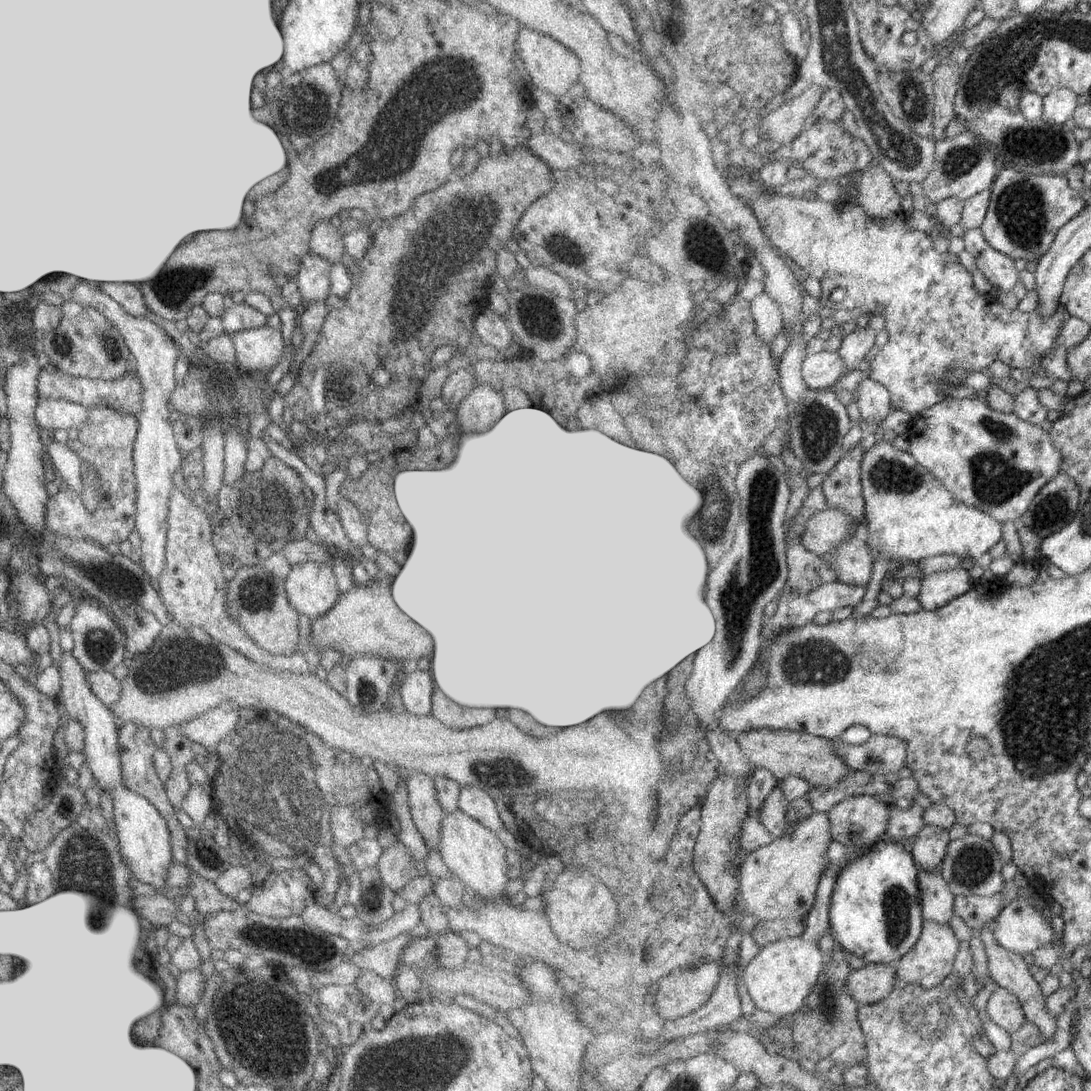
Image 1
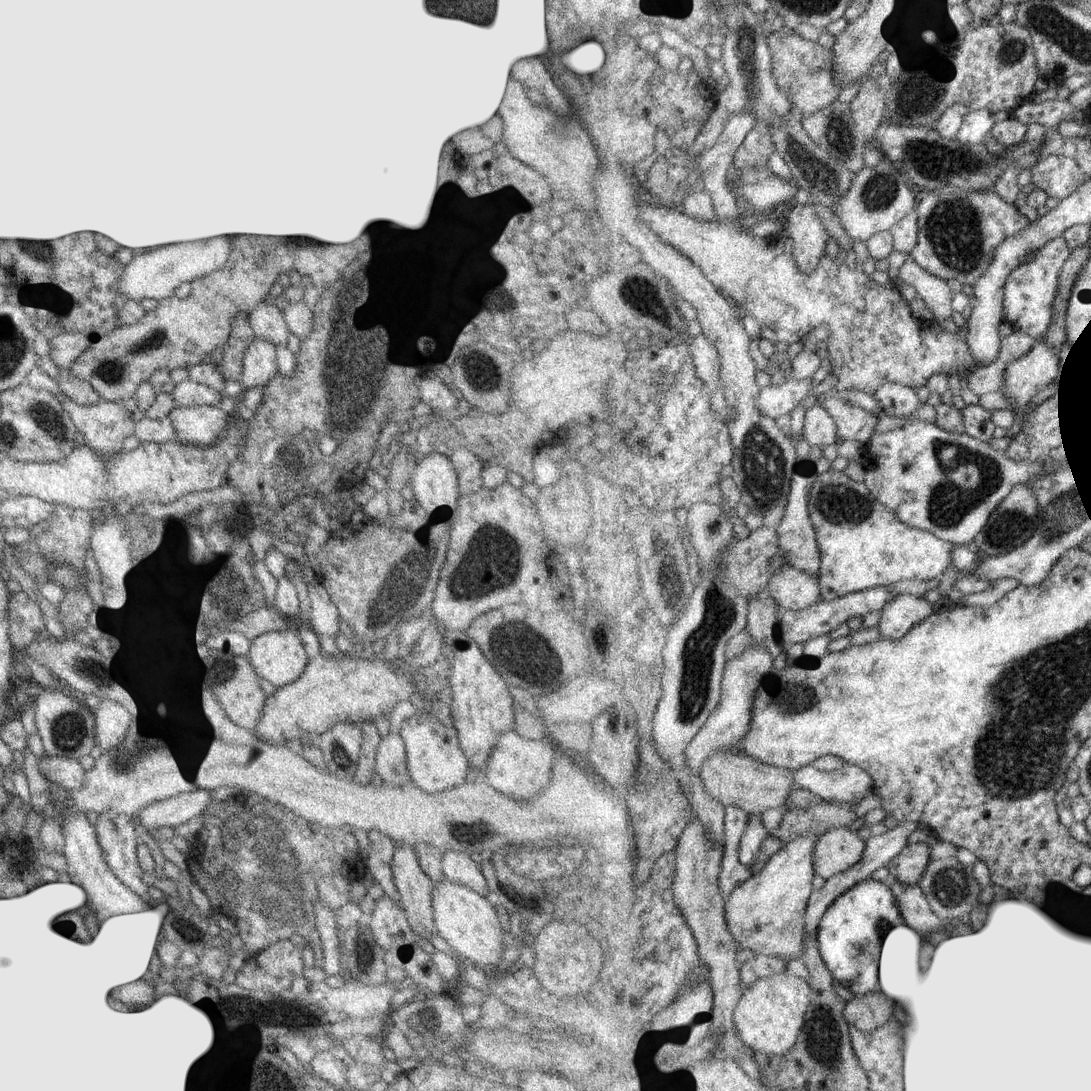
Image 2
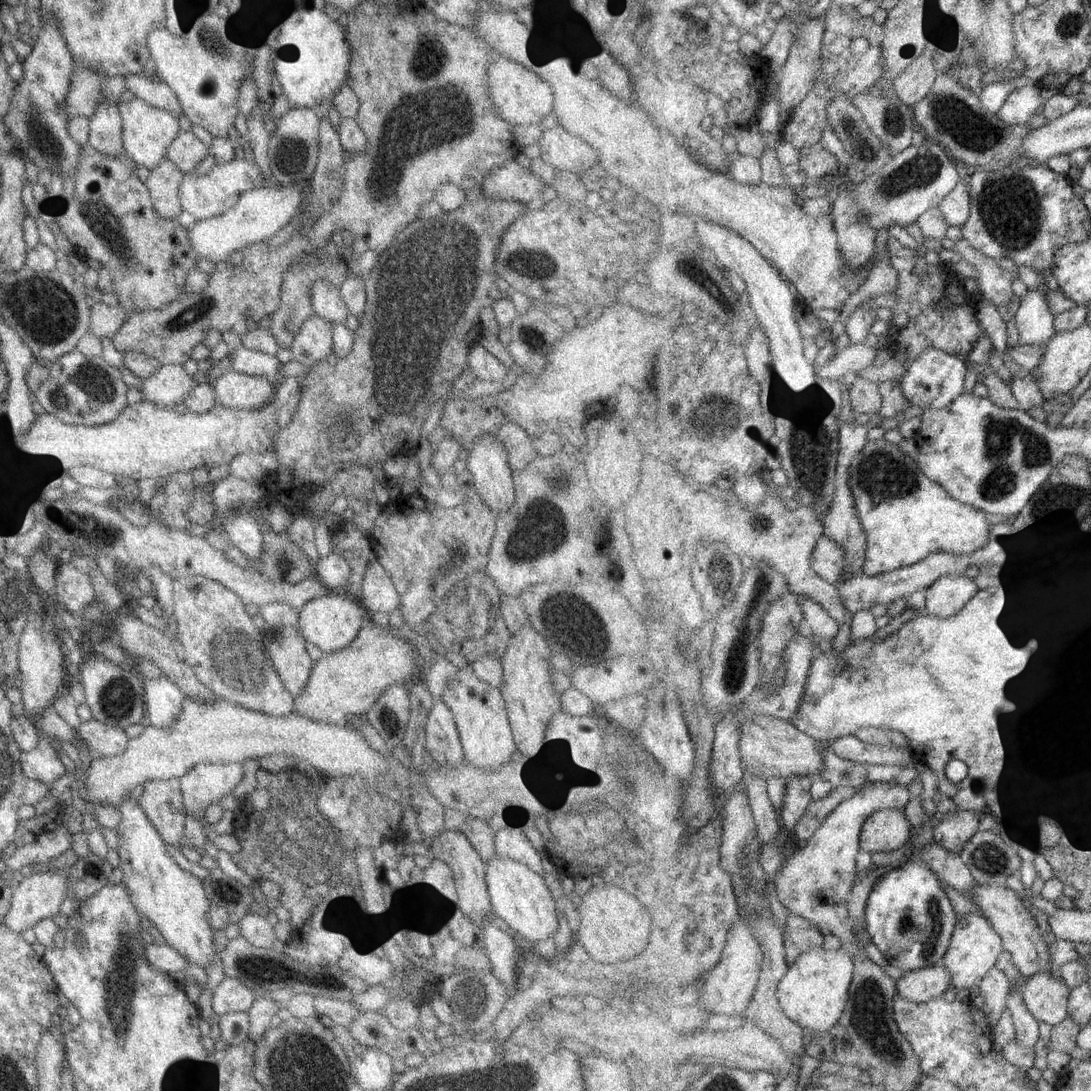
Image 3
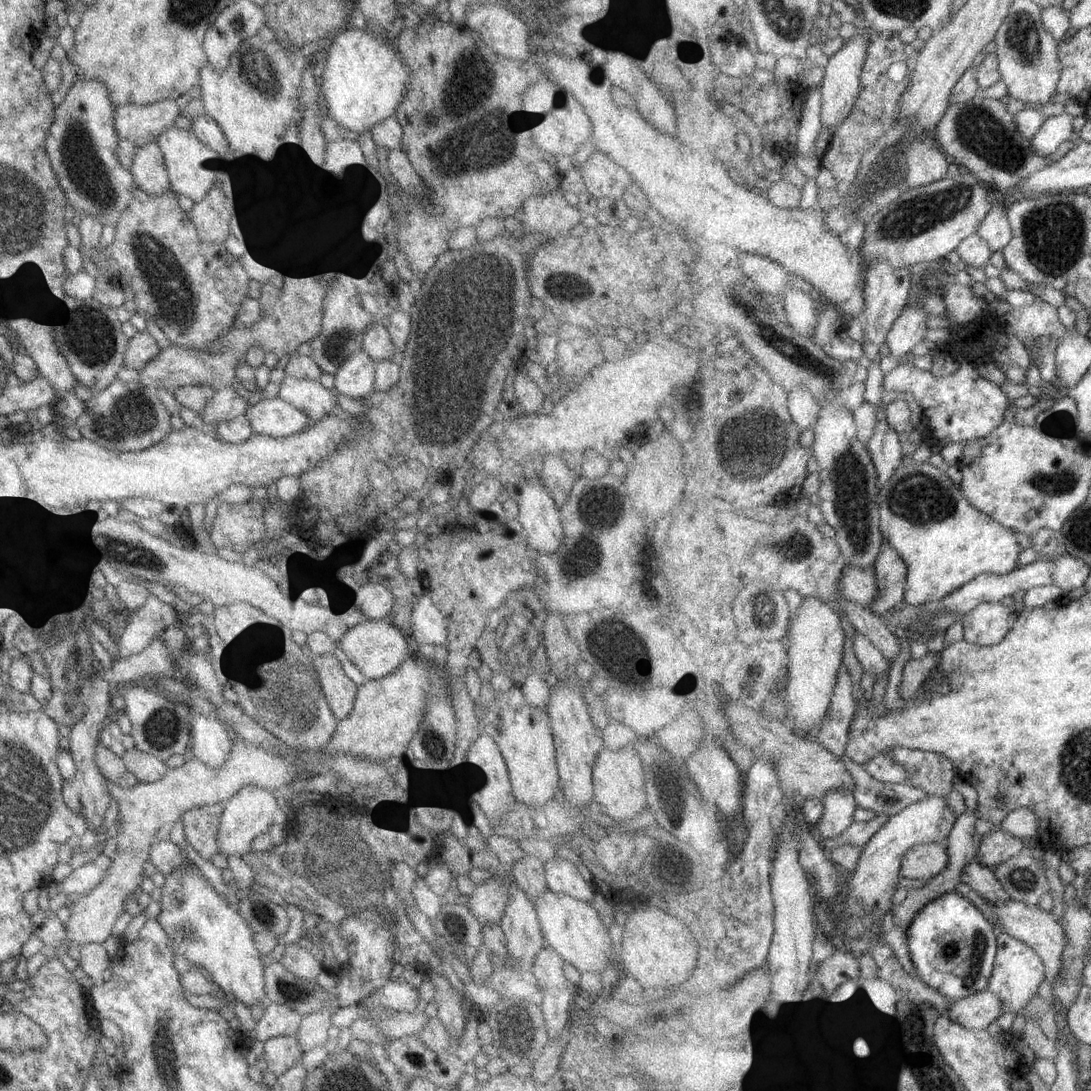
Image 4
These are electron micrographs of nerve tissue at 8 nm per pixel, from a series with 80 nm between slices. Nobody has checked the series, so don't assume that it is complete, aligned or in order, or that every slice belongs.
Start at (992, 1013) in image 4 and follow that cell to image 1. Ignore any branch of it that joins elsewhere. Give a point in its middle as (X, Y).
(874, 983)

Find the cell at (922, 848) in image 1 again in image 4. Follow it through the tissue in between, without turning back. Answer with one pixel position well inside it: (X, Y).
(995, 848)

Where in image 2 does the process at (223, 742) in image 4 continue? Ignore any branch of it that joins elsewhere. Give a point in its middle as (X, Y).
(112, 720)

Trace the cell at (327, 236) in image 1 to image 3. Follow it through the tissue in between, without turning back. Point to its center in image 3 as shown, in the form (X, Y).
(326, 302)

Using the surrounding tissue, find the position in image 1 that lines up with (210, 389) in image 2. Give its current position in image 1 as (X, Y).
(268, 313)

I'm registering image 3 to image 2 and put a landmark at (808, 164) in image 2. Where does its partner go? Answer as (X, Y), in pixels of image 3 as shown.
(860, 136)

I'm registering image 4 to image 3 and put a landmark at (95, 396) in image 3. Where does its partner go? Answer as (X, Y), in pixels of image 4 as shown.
(136, 423)

